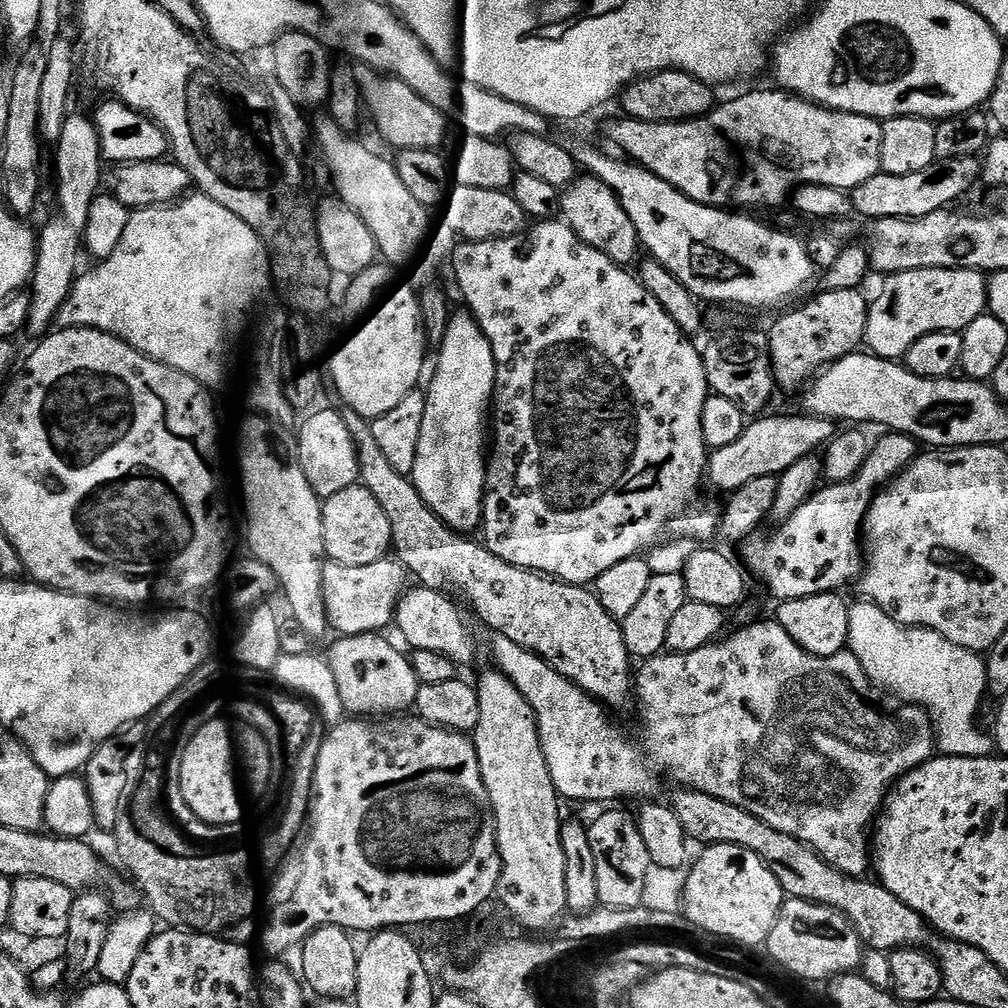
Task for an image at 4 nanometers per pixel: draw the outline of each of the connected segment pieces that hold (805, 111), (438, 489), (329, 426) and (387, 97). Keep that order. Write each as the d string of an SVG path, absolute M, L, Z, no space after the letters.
M775 90L776 92L748 92L737 100L728 100L724 105L713 107L705 116L699 116L696 120L674 120L662 124L654 122L642 122L641 120L621 119L621 124L612 124L608 128L608 136L621 148L623 155L629 161L635 162L640 167L650 170L658 178L670 182L686 198L690 198L699 204L705 204L711 208L723 208L725 210L752 210L748 208L776 208L780 203L787 201L798 186L813 184L814 186L826 186L851 190L862 186L870 178L880 175L882 169L882 130L883 123L862 114L850 114L849 112L836 112L832 108L824 108L821 104L813 104L803 96L795 95L787 90Z
M467 310L457 311L452 317L450 326L446 330L446 342L438 350L440 356L436 360L436 373L432 376L432 385L426 388L426 414L422 417L422 434L418 438L418 458L414 458L414 470L410 477L412 485L418 490L422 502L437 518L451 528L452 531L461 534L472 534L472 531L481 527L484 518L484 483L488 477L488 462L486 459L486 429L490 424L490 413L492 411L492 395L496 389L496 363L494 362L494 350L490 350L490 342L486 334L478 326L478 322L472 313Z
M322 408L313 411L301 426L300 437L294 440L294 451L302 466L302 474L306 474L306 482L310 482L314 494L325 501L334 494L342 494L342 490L357 487L360 467L354 440L350 438L350 430L346 430L343 415Z
M371 70L361 73L358 96L362 101L363 111L368 111L377 134L392 147L392 150L440 150L448 136L448 128L450 129L449 120L441 112L434 110L422 98L418 98L418 94L414 94L414 90L410 90L410 86L406 86L404 82L398 82L391 76L377 74Z

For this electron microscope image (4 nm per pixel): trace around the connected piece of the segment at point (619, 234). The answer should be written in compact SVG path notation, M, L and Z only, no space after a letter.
M581 175L560 192L560 216L563 223L574 230L576 237L586 242L586 246L598 250L618 265L631 265L631 260L635 261L641 255L642 245L634 230L634 222L630 222L630 214L622 210L610 188L593 176Z

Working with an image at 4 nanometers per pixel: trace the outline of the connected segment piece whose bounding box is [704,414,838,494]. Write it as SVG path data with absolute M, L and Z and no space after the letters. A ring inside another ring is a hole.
M799 414L800 416L759 417L751 421L738 441L730 446L717 448L708 459L705 469L705 485L716 492L731 494L747 482L756 478L779 476L794 463L823 449L837 435L835 420L824 420L820 416ZM819 448L819 449L818 449Z

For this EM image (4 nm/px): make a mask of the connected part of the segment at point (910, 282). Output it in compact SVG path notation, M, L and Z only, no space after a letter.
M923 268L906 270L883 281L880 293L868 306L864 344L873 356L899 361L907 357L910 346L931 332L958 332L985 315L988 285L985 273L965 268Z

